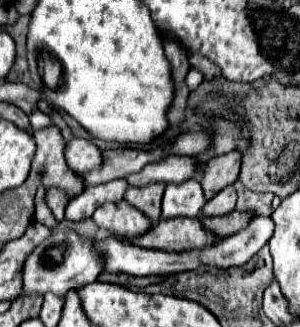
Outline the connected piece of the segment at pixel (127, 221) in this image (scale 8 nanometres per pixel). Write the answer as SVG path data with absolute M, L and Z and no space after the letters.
M124 200L114 202L114 204L102 204L94 212L92 220L98 226L102 226L108 232L122 236L122 238L142 236L152 226L152 220L148 216L144 216L140 210L136 210L134 206L130 206Z

